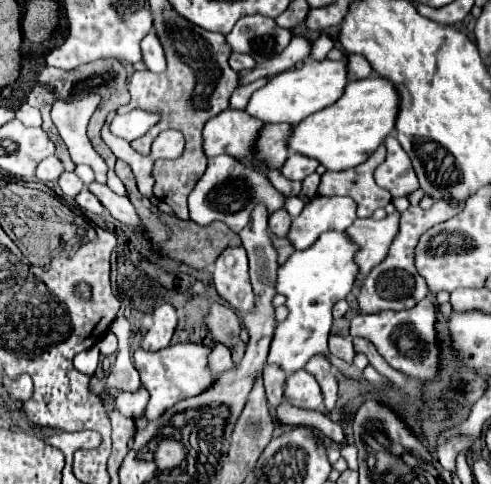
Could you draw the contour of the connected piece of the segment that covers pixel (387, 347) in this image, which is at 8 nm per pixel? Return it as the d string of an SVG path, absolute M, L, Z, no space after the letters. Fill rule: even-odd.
M431 299L419 301L411 309L403 311L381 311L373 315L359 313L351 321L351 337L365 337L369 339L379 355L397 371L415 377L415 379L435 379L439 367L439 349L435 345L435 317L437 305Z

